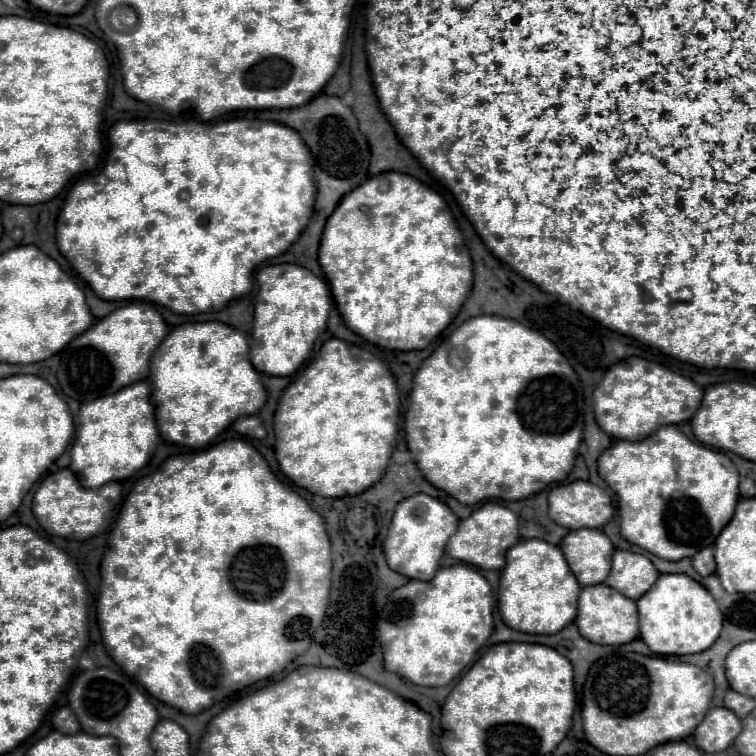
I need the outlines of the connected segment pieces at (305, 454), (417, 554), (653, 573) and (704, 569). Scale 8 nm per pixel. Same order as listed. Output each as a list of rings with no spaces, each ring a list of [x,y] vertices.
[[[327,340],[317,358],[291,382],[275,412],[275,456],[281,472],[297,486],[319,494],[341,498],[365,492],[385,472],[398,432],[400,401],[393,374],[389,368],[363,348],[345,340]]]
[[[415,494],[401,500],[395,508],[389,534],[383,542],[383,552],[391,570],[417,580],[431,580],[439,568],[439,560],[445,552],[447,540],[455,534],[459,518],[447,508],[447,504],[427,496]]]
[[[615,550],[611,574],[607,578],[607,586],[619,590],[623,596],[637,600],[643,596],[657,580],[659,572],[643,554],[635,554],[629,550]]]
[[[703,548],[703,552],[697,552],[695,556],[691,556],[691,564],[693,564],[693,568],[695,568],[701,576],[713,574],[713,572],[715,572],[713,548]]]

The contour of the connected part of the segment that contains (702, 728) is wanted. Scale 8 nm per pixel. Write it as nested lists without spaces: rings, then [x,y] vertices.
[[[715,706],[697,726],[695,746],[703,752],[721,752],[733,744],[739,732],[741,732],[741,720],[729,708]]]

